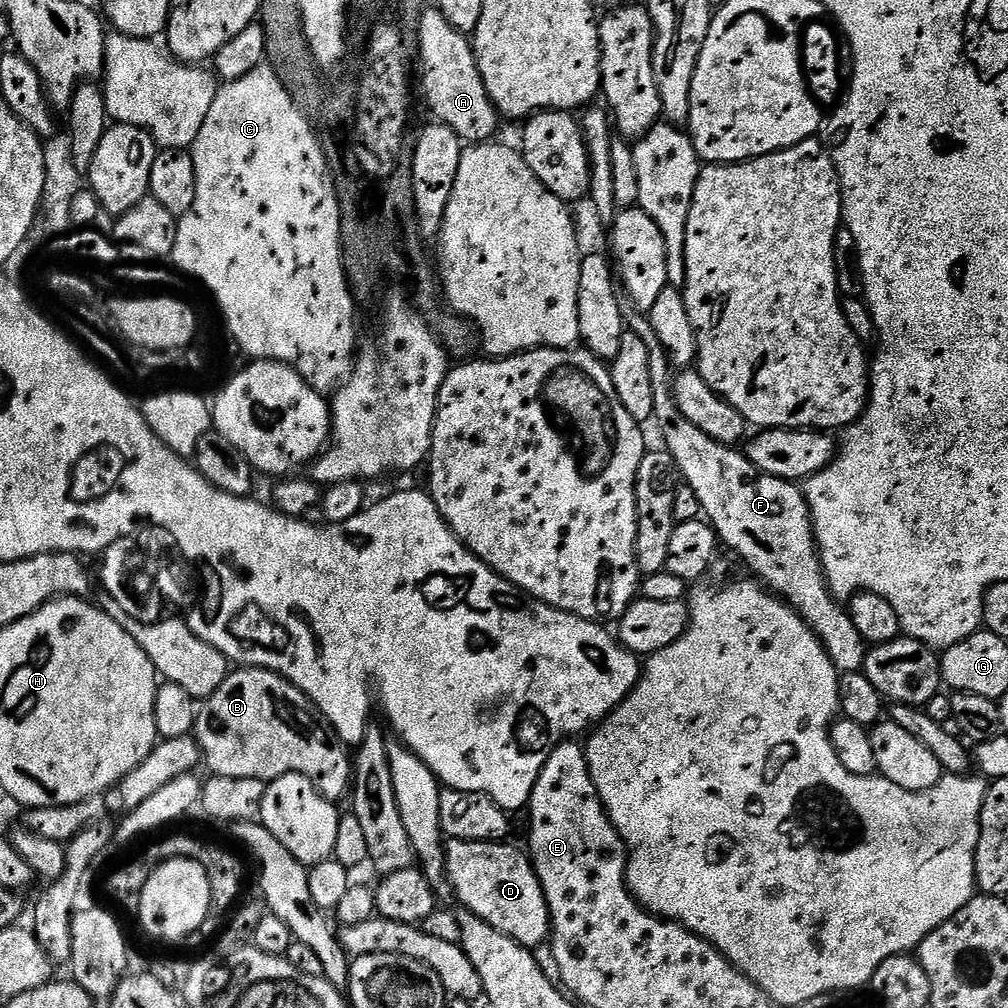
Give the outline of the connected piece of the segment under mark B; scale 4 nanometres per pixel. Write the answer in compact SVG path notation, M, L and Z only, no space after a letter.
M240 666L229 671L222 686L218 686L218 690L214 690L214 694L203 701L196 717L194 735L200 744L206 768L208 764L207 771L217 776L271 782L280 776L297 772L310 778L312 785L333 802L340 802L343 796L345 799L354 776L349 749L332 731L327 718L320 713L313 700L277 672L267 672L264 668Z

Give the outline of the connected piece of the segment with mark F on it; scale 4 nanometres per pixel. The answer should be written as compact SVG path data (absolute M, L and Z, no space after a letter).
M619 295L619 306L627 329L638 334L650 354L653 419L660 428L665 442L663 445L678 462L685 483L697 494L701 511L715 529L717 537L723 545L725 543L738 552L773 593L791 604L808 625L816 629L816 635L824 643L837 672L859 673L868 657L869 645L864 643L862 634L858 634L858 626L854 626L849 609L842 608L829 590L816 546L812 514L803 489L793 481L760 472L743 451L718 443L694 426L678 410L673 394L675 373L652 321L636 308L627 295Z

